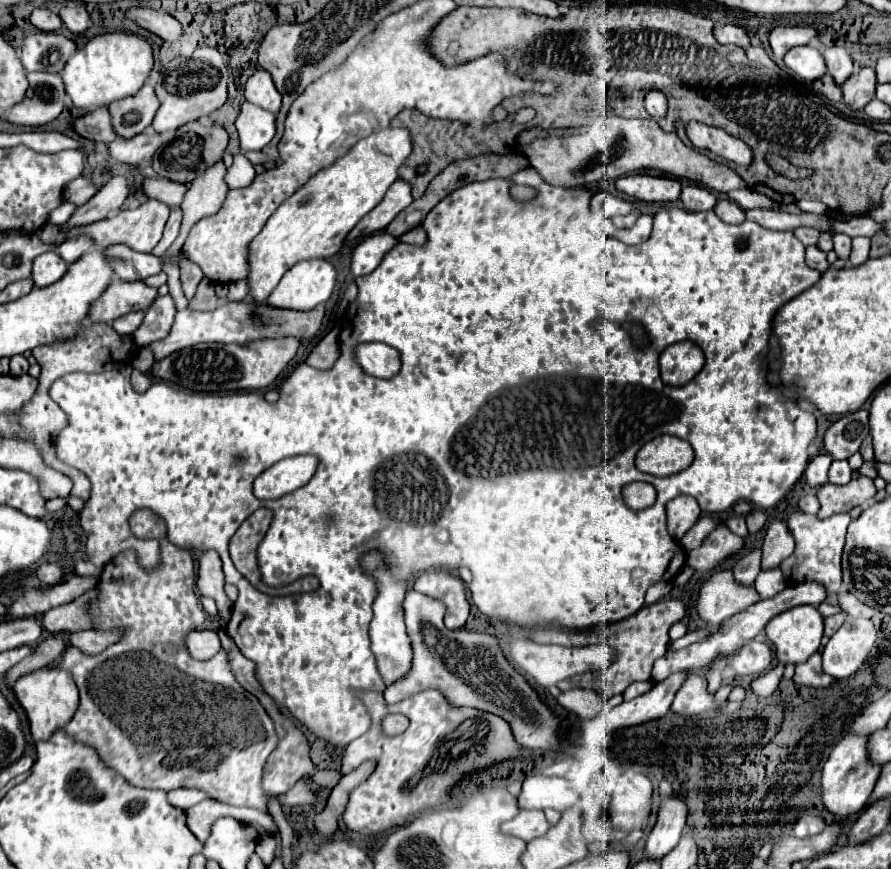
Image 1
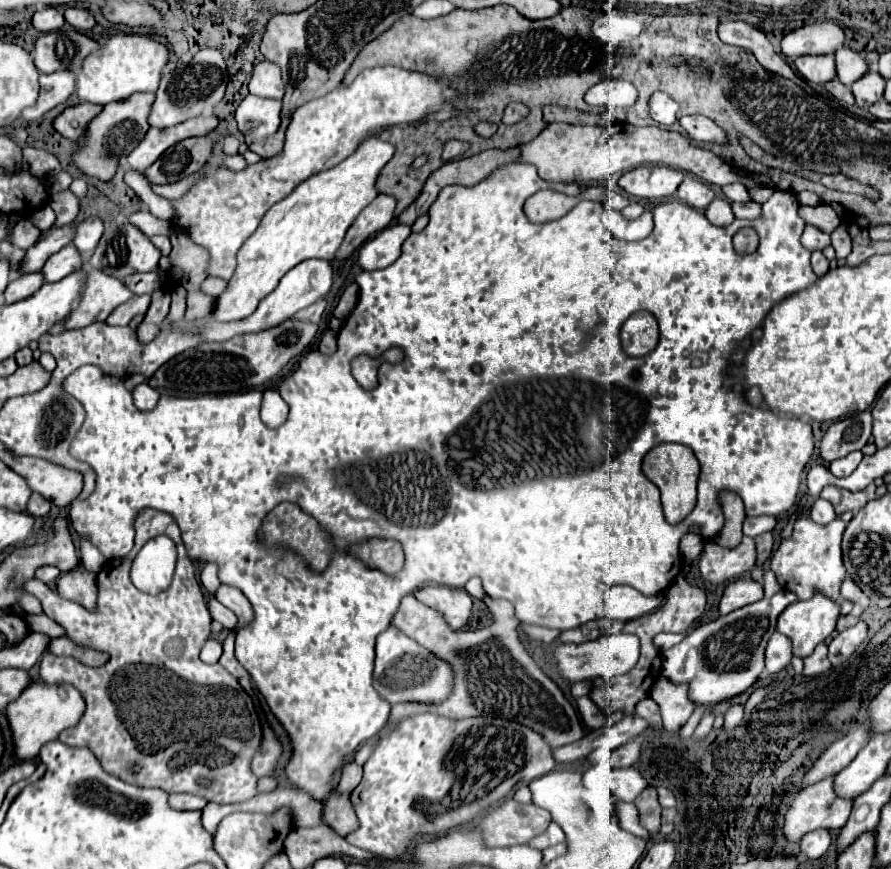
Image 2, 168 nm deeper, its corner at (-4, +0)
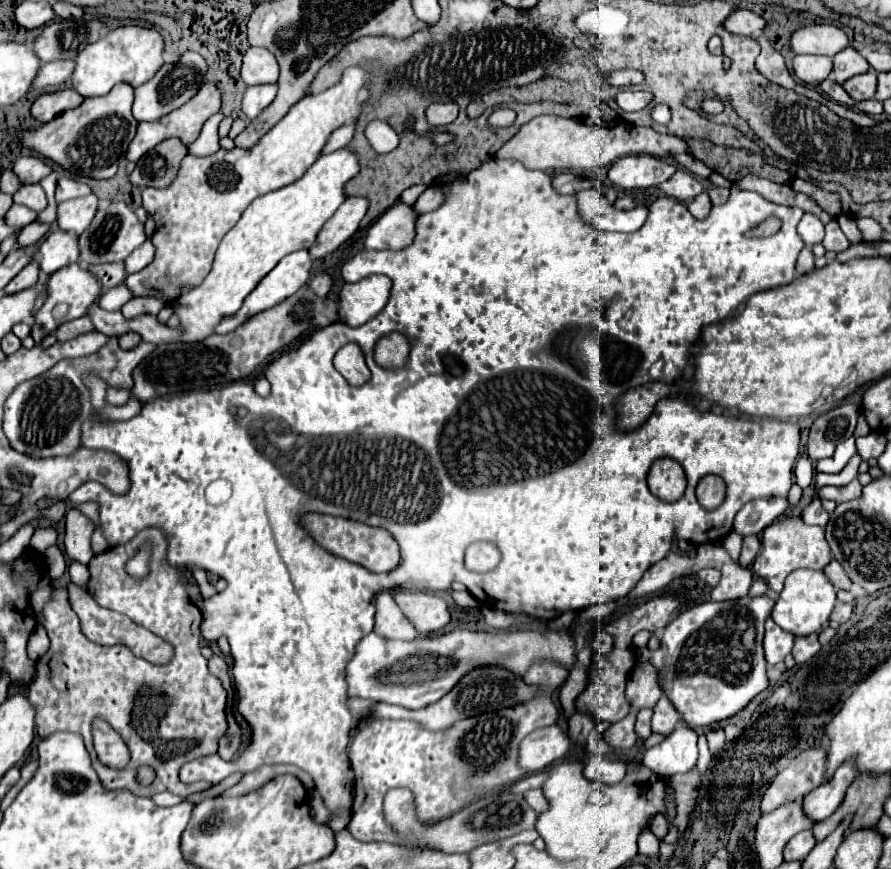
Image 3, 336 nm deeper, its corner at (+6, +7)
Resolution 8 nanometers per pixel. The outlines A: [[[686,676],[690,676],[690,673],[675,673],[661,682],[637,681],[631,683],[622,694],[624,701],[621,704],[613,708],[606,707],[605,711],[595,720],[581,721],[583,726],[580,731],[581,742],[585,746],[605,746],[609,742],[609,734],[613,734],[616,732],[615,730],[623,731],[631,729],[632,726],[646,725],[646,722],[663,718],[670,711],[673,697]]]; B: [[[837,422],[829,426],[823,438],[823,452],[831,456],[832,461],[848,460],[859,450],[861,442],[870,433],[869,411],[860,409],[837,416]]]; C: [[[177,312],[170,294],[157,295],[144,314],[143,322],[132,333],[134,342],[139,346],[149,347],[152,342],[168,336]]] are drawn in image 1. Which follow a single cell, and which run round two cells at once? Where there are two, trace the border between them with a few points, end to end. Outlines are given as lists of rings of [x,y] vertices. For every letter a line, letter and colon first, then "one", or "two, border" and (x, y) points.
A: two, border (654, 682), (645, 693), (624, 701)
B: one
C: one

